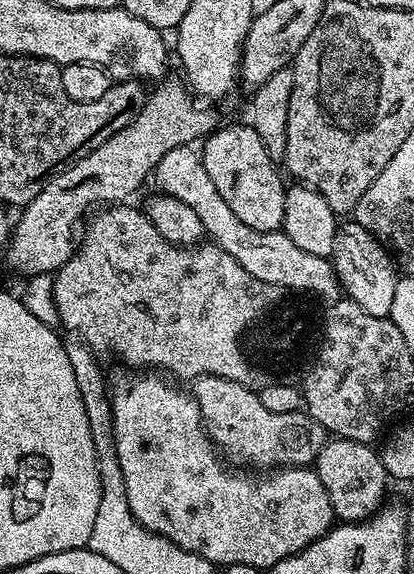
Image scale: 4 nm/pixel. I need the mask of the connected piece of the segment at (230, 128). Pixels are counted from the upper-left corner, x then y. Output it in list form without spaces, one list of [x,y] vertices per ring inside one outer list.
[[[246,122],[228,124],[212,132],[204,140],[202,159],[210,182],[218,186],[218,194],[226,198],[230,210],[259,232],[278,232],[284,227],[285,181],[280,181],[281,169],[270,158],[268,148],[262,146],[262,138]]]

